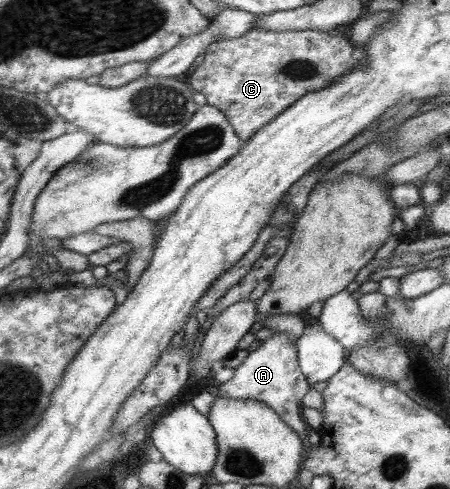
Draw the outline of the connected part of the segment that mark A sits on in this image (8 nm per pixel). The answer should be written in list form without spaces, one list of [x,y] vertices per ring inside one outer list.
[[[275,332],[272,337],[264,339],[263,341],[256,342],[252,349],[249,349],[248,356],[243,362],[235,368],[234,376],[230,378],[225,384],[220,384],[220,387],[215,389],[216,396],[230,397],[232,399],[253,399],[260,401],[260,403],[268,405],[272,408],[276,415],[286,423],[302,441],[304,449],[308,450],[313,445],[309,443],[307,438],[309,437],[310,427],[302,420],[302,399],[304,395],[311,390],[311,385],[304,377],[304,373],[300,370],[299,362],[297,359],[297,338],[289,335],[286,332]]]

